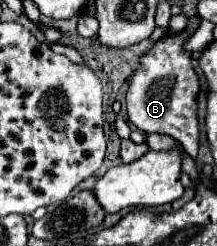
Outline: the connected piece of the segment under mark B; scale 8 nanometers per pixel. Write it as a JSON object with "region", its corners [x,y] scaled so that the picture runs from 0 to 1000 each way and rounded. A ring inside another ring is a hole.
{"region":[[[894,65],[866,81],[857,122],[774,138],[700,179],[700,195],[636,236],[636,276],[590,317],[581,374],[581,447],[599,504],[664,545],[765,545],[820,569],[848,610],[903,642],[922,585],[912,520],[912,374],[922,325],[885,276],[885,228],[857,211],[848,179],[912,122],[922,73]]]}

